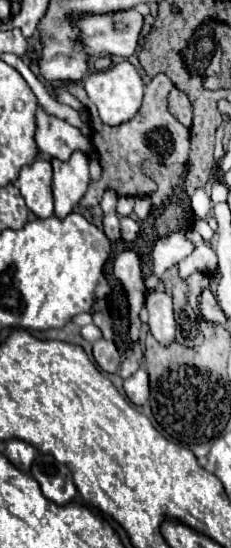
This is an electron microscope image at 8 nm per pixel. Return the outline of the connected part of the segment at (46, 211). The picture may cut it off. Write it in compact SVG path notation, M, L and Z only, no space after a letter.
M35 160L29 166L23 166L17 178L21 196L27 208L37 218L53 216L53 192L51 192L53 172L49 160Z

